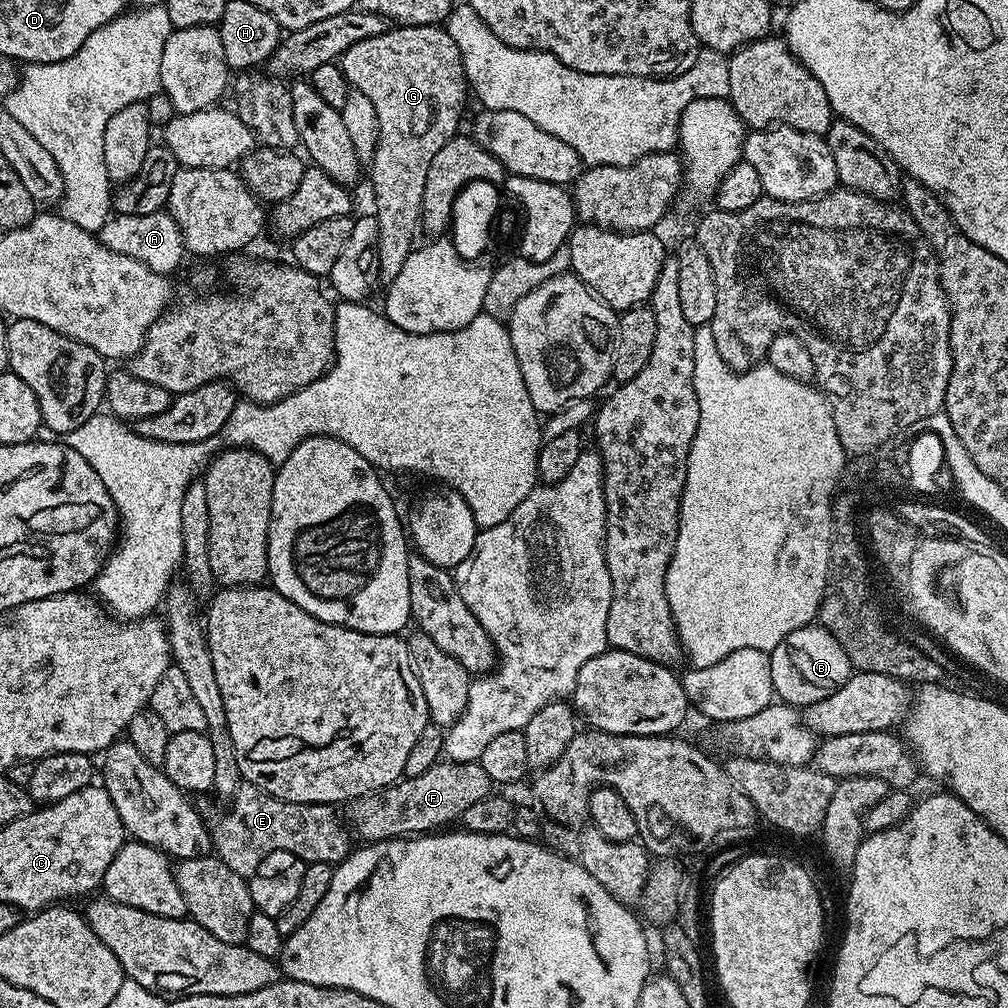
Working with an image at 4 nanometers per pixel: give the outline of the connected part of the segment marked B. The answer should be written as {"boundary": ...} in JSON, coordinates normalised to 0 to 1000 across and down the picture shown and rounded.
{"boundary":[[[807,617],[798,623],[780,629],[776,637],[762,652],[764,665],[760,668],[764,683],[771,687],[777,697],[787,700],[807,698],[831,685],[845,672],[846,661],[837,640],[829,636],[813,618]]]}

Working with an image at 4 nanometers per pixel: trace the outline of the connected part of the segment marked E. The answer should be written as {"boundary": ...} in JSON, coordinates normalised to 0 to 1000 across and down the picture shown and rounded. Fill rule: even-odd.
{"boundary":[[[242,776],[238,783],[228,795],[230,806],[226,806],[213,818],[209,818],[210,840],[213,848],[217,849],[232,867],[240,870],[248,870],[252,863],[256,863],[256,855],[264,851],[264,847],[272,847],[272,843],[284,843],[290,845],[296,851],[303,855],[314,853],[323,855],[330,859],[342,853],[351,843],[350,826],[347,824],[344,816],[339,813],[338,807],[328,798],[297,798],[296,796],[284,796],[271,790],[265,790],[256,780]]]}

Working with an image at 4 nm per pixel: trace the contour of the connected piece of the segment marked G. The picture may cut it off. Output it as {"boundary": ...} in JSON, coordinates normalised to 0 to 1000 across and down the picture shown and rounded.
{"boundary":[[[403,24],[400,26],[386,27],[384,32],[375,34],[375,38],[363,38],[359,42],[351,42],[351,46],[347,46],[347,50],[343,50],[337,55],[335,63],[346,84],[348,84],[352,90],[363,93],[363,97],[367,97],[368,103],[371,104],[371,110],[375,112],[375,145],[371,149],[371,157],[367,161],[367,167],[369,167],[369,194],[373,197],[371,213],[375,220],[376,281],[384,284],[398,271],[399,264],[402,263],[404,254],[414,245],[415,238],[413,238],[413,230],[416,231],[418,229],[417,213],[419,212],[419,188],[423,185],[423,169],[427,169],[427,161],[435,154],[435,149],[438,149],[438,145],[442,145],[442,141],[449,139],[457,130],[456,114],[460,111],[460,89],[462,93],[460,63],[458,62],[456,51],[450,42],[450,38],[446,38],[443,27],[431,24]]]}

